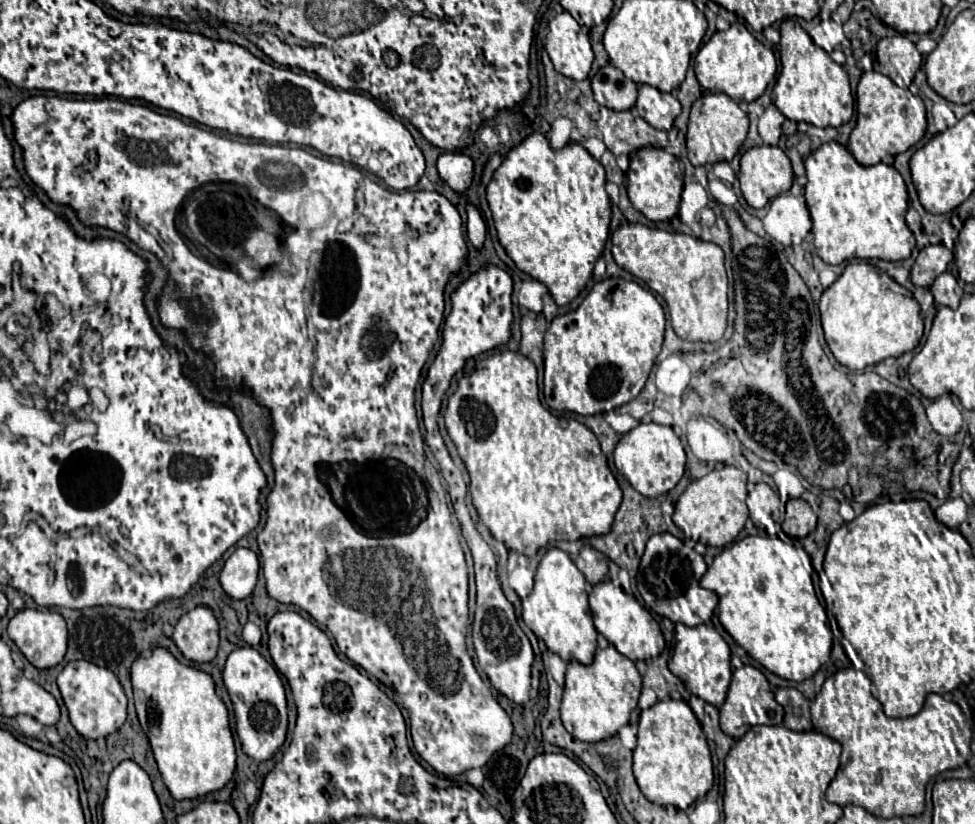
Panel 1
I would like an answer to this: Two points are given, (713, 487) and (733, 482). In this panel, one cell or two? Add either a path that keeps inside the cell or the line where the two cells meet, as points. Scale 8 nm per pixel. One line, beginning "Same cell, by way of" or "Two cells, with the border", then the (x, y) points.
Same cell, by way of (723, 486)

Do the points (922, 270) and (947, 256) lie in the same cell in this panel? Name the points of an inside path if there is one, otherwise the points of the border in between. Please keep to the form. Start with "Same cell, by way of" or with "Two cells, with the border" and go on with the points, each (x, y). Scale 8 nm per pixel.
Same cell, by way of (938, 251)

